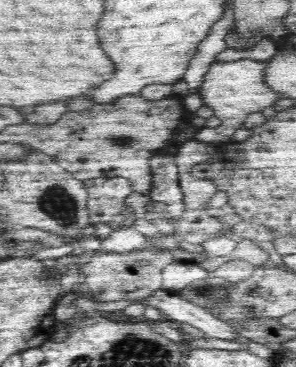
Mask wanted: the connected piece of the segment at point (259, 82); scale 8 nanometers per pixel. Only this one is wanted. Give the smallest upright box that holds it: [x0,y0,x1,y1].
[194,59,280,143]

